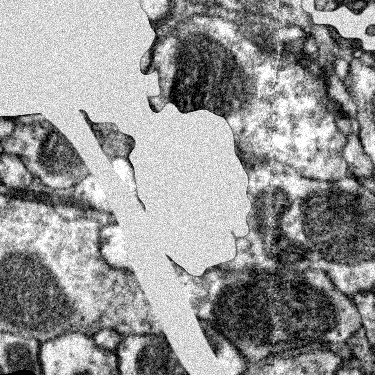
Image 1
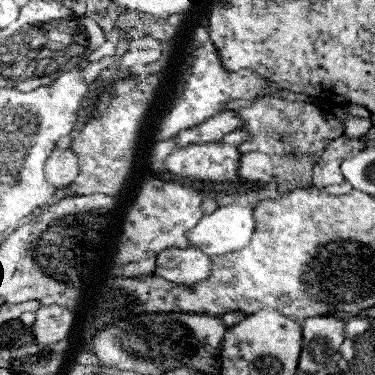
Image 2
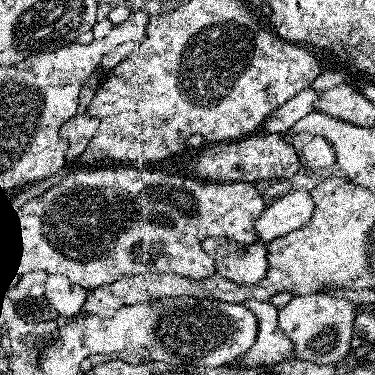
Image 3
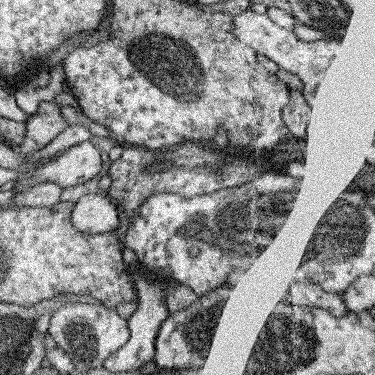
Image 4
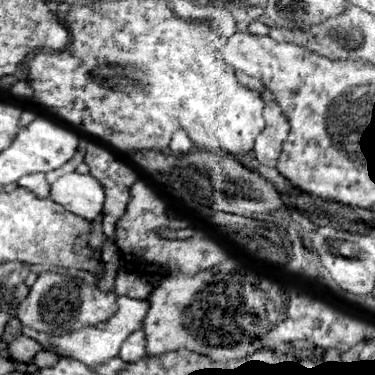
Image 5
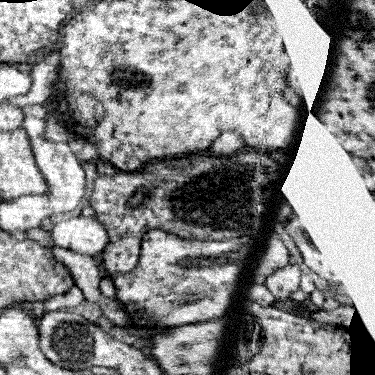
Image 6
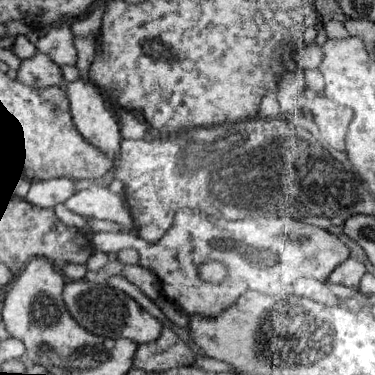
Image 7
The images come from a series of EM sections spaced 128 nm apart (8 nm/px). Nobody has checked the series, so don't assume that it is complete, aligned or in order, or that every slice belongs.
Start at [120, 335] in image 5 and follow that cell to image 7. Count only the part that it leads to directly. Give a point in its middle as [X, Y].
[34, 310]

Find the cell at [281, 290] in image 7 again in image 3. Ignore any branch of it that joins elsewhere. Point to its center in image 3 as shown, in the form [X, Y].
[96, 227]

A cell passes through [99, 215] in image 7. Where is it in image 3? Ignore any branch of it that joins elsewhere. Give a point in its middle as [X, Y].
[288, 212]

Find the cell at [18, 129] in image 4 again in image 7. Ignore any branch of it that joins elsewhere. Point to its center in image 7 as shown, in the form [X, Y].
[39, 73]

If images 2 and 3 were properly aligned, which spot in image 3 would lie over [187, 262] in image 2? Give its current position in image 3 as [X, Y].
[234, 251]

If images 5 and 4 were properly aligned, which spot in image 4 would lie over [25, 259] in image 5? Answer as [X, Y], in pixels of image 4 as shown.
[39, 282]

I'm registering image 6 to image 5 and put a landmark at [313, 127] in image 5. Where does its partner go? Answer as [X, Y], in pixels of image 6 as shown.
[343, 99]

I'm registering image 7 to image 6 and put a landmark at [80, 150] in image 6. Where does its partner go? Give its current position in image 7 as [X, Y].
[122, 122]

